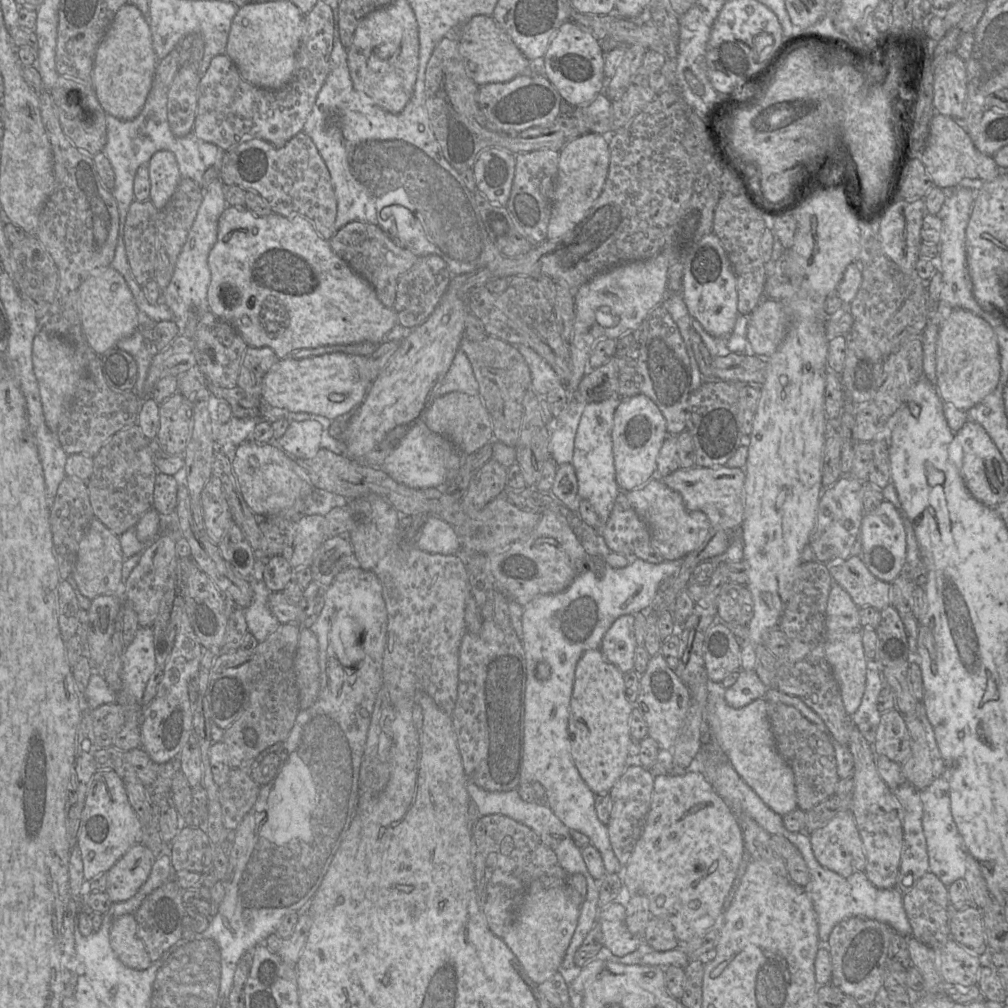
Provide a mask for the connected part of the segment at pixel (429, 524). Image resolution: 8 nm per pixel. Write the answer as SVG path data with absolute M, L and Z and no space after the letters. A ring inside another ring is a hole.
M428 516L417 548L429 554L458 555L463 547L450 524L437 516Z

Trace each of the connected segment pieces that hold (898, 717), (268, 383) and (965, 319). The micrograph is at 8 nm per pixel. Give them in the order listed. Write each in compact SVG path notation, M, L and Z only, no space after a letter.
M898 709L881 714L874 753L884 755L898 764L903 764L910 756L911 737L904 721L904 715Z
M331 353L303 359L285 357L278 359L265 375L261 398L272 407L334 420L361 404L372 384L368 376L367 356Z
M950 310L939 326L936 343L935 385L943 402L967 411L995 389L1000 372L997 336L990 324L968 310Z

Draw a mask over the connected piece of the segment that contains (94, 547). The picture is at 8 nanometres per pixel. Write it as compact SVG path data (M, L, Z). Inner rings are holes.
M94 517L79 543L71 577L75 580L79 591L90 600L121 591L124 602L125 584L121 581L123 561L119 537Z

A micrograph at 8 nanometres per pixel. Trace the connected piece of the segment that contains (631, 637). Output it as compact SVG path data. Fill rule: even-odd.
M634 615L619 617L604 635L600 650L623 674L634 670L636 640Z

